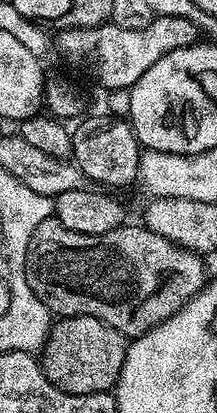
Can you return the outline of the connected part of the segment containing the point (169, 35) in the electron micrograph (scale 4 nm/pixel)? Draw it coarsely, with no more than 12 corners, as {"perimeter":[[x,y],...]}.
{"perimeter":[[180,16],[145,30],[62,29],[57,50],[105,92],[198,41]]}

